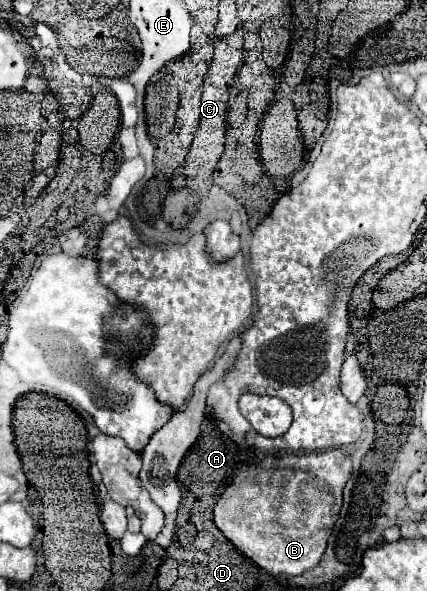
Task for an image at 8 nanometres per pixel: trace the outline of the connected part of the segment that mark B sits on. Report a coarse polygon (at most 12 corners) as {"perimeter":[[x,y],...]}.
{"perimeter":[[342,449],[240,473],[214,523],[264,571],[318,565]]}

